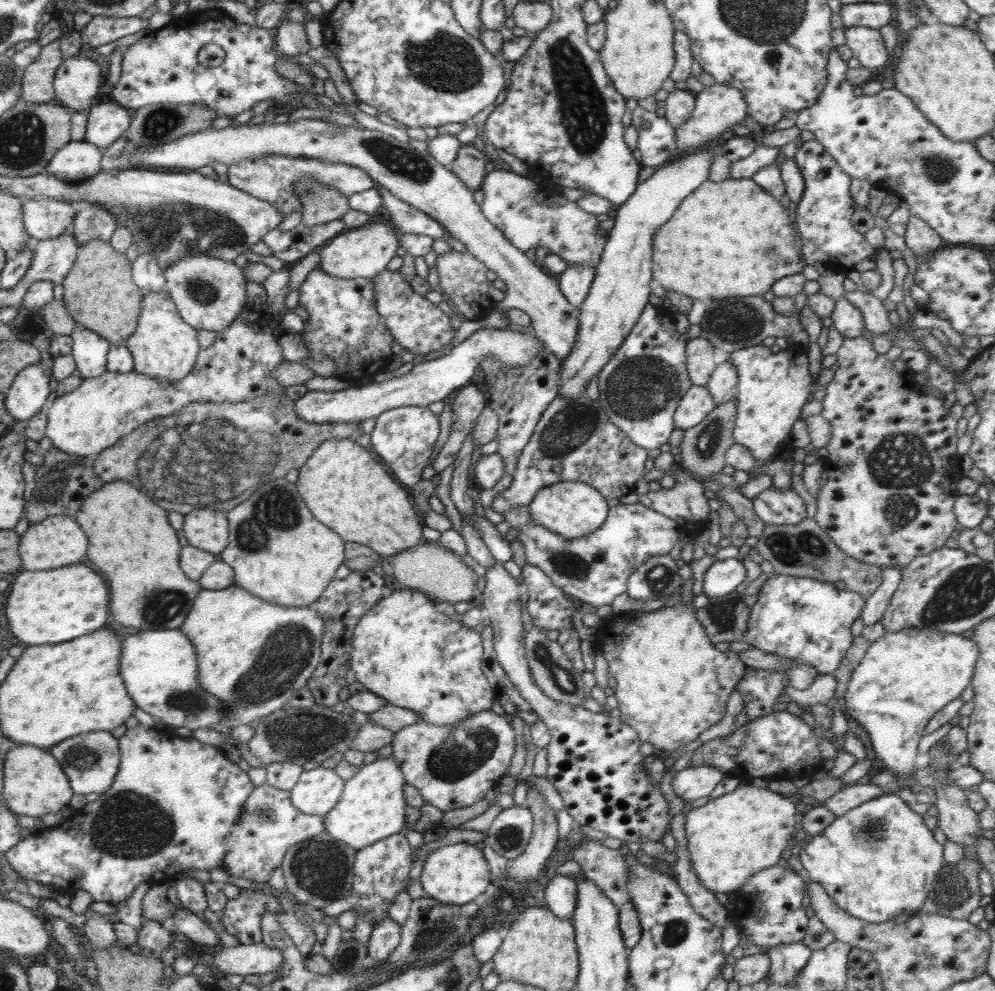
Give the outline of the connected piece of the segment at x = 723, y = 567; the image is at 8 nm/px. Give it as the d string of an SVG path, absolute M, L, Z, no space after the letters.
M734 558L715 561L704 575L703 592L710 600L735 595L735 588L747 580L743 562Z

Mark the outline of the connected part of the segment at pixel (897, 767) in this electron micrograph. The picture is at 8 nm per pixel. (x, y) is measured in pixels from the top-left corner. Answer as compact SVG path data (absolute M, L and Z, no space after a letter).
M905 628L896 632L886 632L876 639L866 651L860 664L852 672L848 688L843 695L842 707L848 719L862 724L870 735L879 767L892 771L899 778L899 786L892 793L899 796L917 814L924 815L936 803L935 790L922 786L913 780L916 768L914 762L918 754L918 744L925 732L925 726L952 700L960 698L962 692L971 686L979 659L978 645L974 640L952 632L940 630Z

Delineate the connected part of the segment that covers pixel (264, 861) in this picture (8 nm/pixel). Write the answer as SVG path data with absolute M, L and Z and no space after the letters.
M266 781L256 785L245 800L242 818L231 828L227 851L223 854L223 870L250 882L268 882L271 872L283 863L286 851L302 840L325 832L324 818L303 814L291 802L289 791L283 791Z

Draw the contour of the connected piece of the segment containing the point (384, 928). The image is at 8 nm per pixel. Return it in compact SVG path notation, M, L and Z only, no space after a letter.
M390 917L374 923L369 941L366 944L370 960L379 963L386 962L400 941L401 926Z

